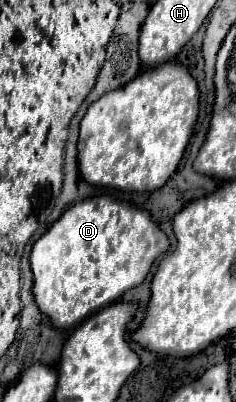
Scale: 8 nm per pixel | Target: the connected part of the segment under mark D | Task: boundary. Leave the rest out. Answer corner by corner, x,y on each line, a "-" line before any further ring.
111,197
83,199
71,205
31,249
35,303
45,315
49,315
55,327
73,329
93,311
115,303
125,291
141,285
155,259
161,257
169,249
169,245
171,243
167,235
159,229
147,209
119,203

